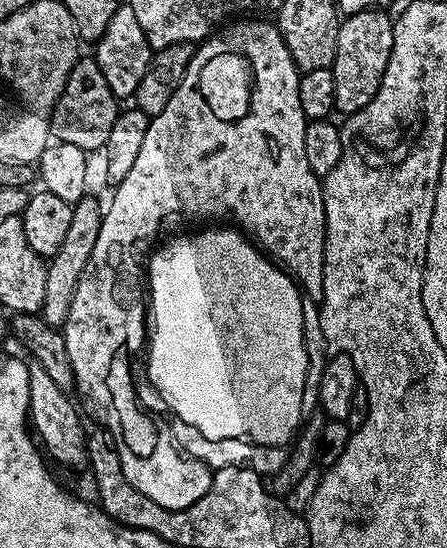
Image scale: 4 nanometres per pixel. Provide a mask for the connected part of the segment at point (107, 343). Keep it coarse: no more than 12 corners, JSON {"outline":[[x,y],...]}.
{"outline":[[269,22],[204,39],[112,191],[63,327],[75,394],[168,510],[213,470],[133,406],[147,255],[236,225],[323,297],[323,182]]}

